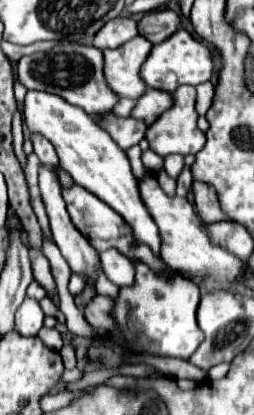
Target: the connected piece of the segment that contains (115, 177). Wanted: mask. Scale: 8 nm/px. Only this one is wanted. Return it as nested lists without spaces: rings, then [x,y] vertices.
[[[29,90],[23,100],[23,120],[31,134],[41,134],[55,146],[61,166],[71,174],[75,184],[83,186],[105,204],[109,204],[115,212],[119,212],[133,226],[137,242],[143,242],[151,246],[153,252],[159,252],[159,230],[151,220],[145,204],[141,202],[137,178],[131,172],[129,160],[125,152],[111,140],[111,136],[107,136],[107,132],[95,124],[93,116],[87,116],[81,108],[67,104],[55,94]]]

